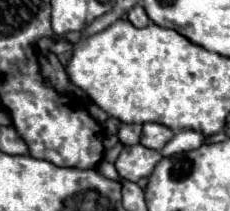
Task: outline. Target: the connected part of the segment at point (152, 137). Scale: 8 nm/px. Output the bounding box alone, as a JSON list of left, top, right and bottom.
[141,123,173,151]

